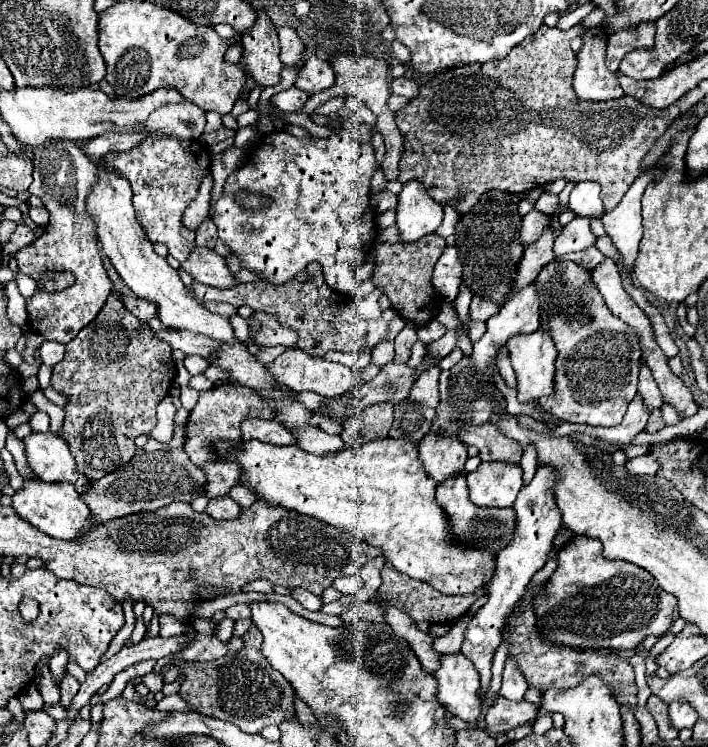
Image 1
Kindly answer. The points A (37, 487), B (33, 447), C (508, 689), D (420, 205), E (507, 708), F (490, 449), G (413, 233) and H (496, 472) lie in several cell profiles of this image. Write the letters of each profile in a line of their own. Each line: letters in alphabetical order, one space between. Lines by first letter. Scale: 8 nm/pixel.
A
B
C
D G
E
F
H

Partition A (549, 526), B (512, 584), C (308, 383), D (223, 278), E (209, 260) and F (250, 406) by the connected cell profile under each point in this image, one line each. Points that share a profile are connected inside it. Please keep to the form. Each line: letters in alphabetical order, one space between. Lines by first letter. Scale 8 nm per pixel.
A B
C
D E
F

